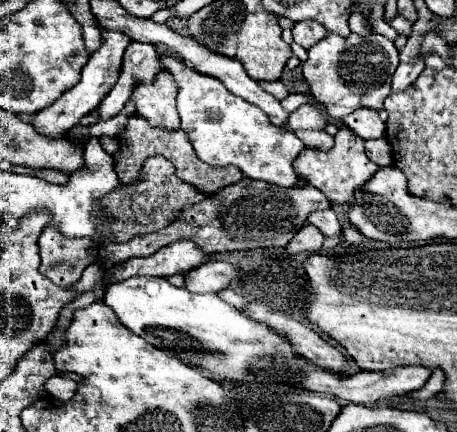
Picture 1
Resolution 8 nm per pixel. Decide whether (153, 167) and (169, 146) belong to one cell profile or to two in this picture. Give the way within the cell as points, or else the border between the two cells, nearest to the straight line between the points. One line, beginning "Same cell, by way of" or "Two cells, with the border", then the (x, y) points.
Two cells, with the border (122, 184), (130, 185), (137, 183), (140, 179), (140, 170), (144, 162), (154, 156), (163, 156), (174, 165), (176, 176), (190, 185)

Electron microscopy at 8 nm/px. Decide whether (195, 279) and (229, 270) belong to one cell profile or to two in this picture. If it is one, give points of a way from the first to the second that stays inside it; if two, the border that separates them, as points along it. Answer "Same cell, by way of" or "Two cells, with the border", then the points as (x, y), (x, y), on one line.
Same cell, by way of (209, 270)

